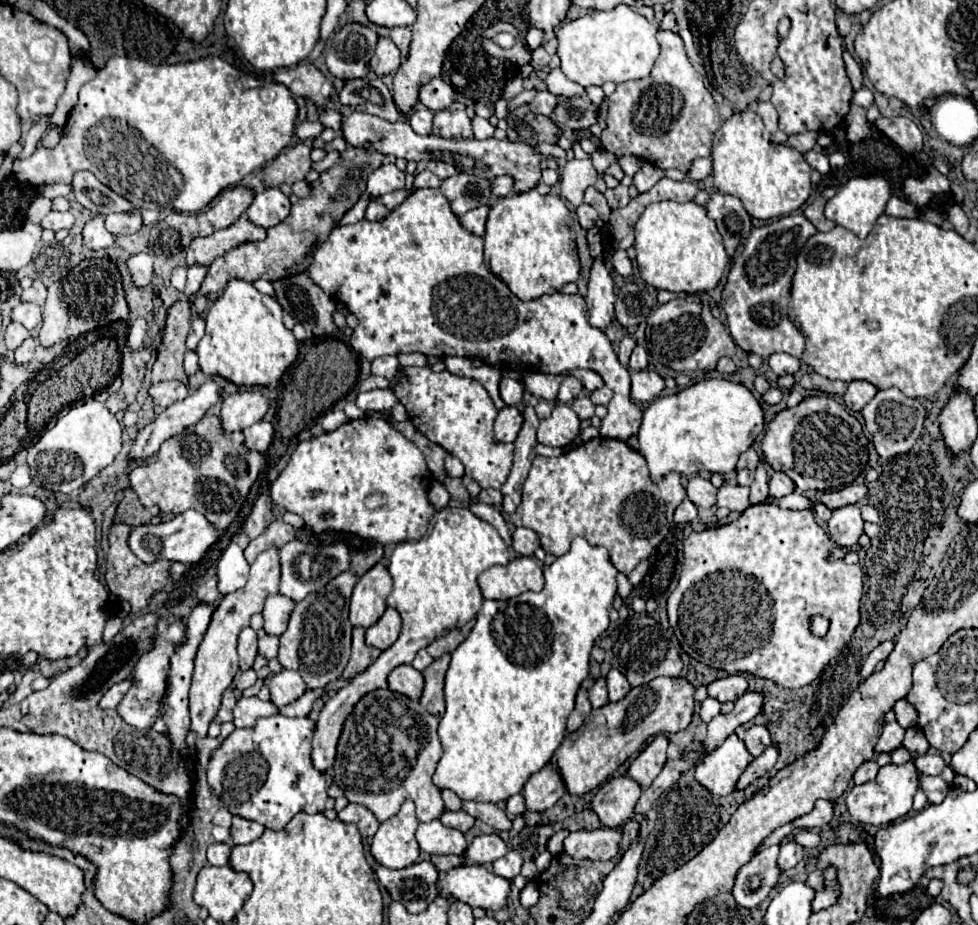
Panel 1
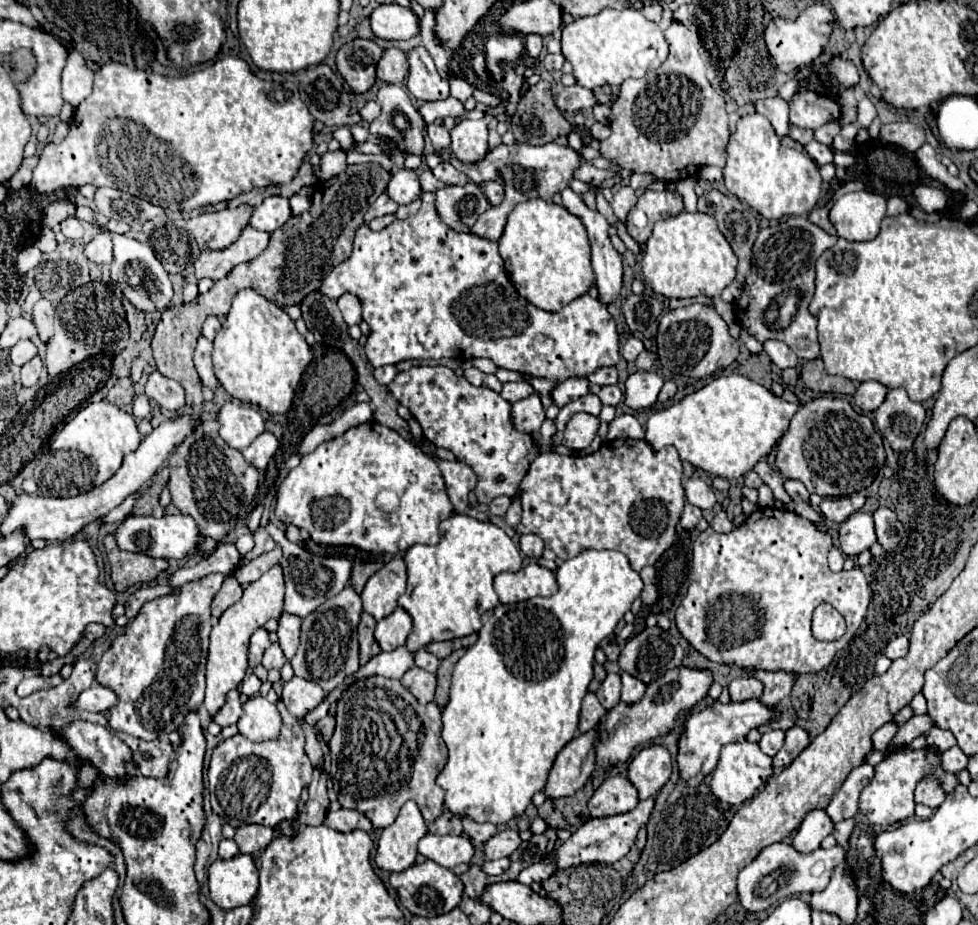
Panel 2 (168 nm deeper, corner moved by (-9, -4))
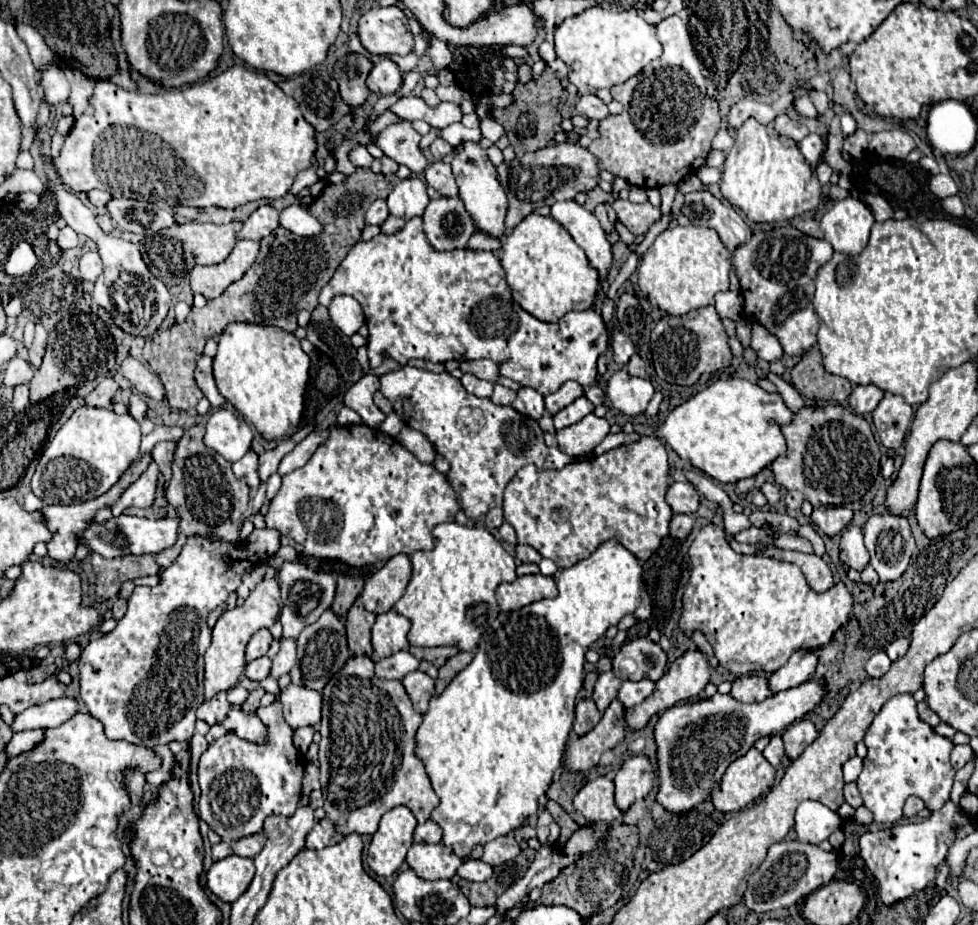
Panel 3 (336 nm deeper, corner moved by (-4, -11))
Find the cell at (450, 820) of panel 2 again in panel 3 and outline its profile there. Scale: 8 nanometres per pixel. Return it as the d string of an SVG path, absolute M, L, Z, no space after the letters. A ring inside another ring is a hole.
M428 820L426 824L422 824L414 830L414 840L426 842L426 844L438 844L438 842L442 842L442 828L434 820Z

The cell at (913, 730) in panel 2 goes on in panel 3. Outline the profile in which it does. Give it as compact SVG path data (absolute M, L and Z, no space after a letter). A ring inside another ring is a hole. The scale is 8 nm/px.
M920 702L920 704L918 704L918 716L920 716L922 722L926 722L926 724L932 726L932 728L940 724L940 718L926 706L926 702Z

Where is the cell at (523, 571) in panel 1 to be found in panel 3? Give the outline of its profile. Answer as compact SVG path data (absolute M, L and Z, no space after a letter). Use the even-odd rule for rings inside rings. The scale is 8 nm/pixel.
M518 576L514 582L502 582L496 588L496 600L504 612L518 610L542 598L556 598L558 588L550 576Z

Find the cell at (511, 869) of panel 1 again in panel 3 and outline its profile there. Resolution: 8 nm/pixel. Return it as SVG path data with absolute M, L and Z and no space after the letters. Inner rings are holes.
M466 860L458 868L458 874L464 880L470 880L470 882L484 882L484 880L488 880L492 876L492 866L482 862L482 860Z

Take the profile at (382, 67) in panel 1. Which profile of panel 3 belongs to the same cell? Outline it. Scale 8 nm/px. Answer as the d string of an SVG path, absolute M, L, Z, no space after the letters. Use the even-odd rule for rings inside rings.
M382 58L378 64L374 64L366 84L378 96L394 94L402 86L402 70L390 58Z

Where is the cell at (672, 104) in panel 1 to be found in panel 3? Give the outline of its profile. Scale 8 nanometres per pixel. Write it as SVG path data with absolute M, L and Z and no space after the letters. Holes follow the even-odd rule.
M668 16L668 18L664 18L664 20L656 26L656 36L658 36L658 40L660 40L660 44L662 44L662 48L664 48L662 56L656 58L654 62L650 62L640 74L632 76L632 78L626 80L624 84L620 84L620 86L616 86L616 88L610 90L610 92L612 92L612 98L618 100L618 102L624 106L624 112L618 114L618 116L608 116L608 118L604 118L604 120L600 122L600 138L592 140L592 144L588 146L588 152L598 158L598 164L600 164L602 170L612 172L614 176L620 176L620 178L624 178L628 184L638 186L638 188L660 188L660 186L664 186L664 184L680 184L684 176L688 176L690 172L694 172L694 170L698 170L700 166L704 166L708 154L712 152L712 138L716 136L716 132L718 132L718 128L720 128L720 122L722 122L722 120L720 120L720 112L718 112L718 102L706 96L706 78L702 76L704 64L702 64L702 60L700 60L700 58L696 56L696 52L694 52L692 38L690 38L690 32L688 32L686 22L680 20L678 16Z

